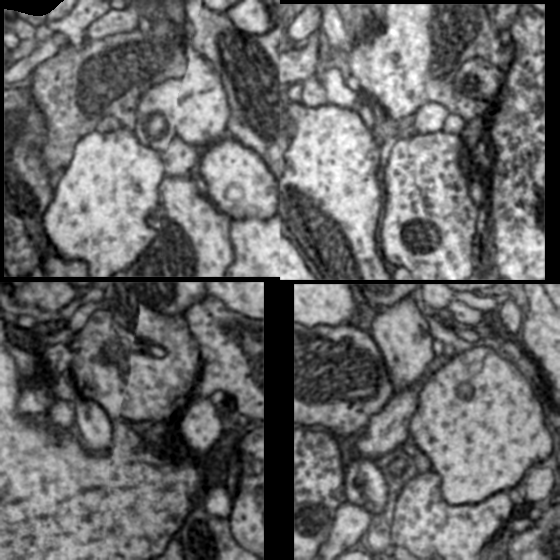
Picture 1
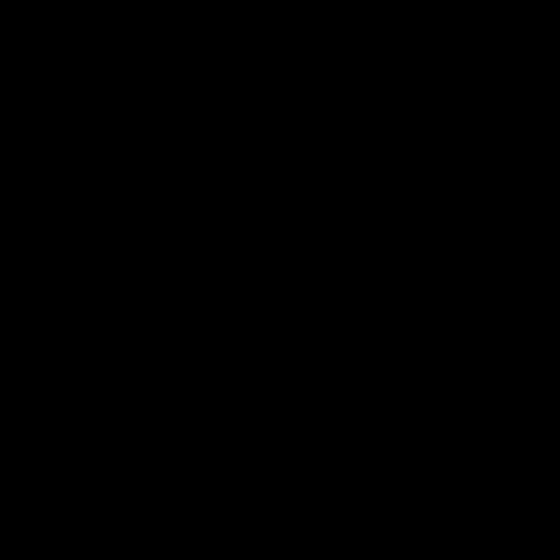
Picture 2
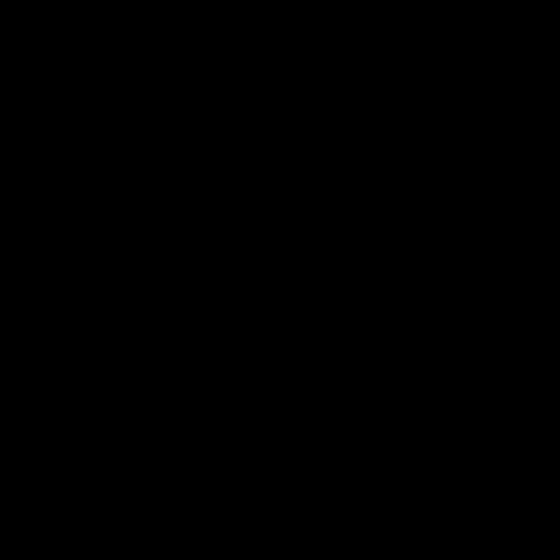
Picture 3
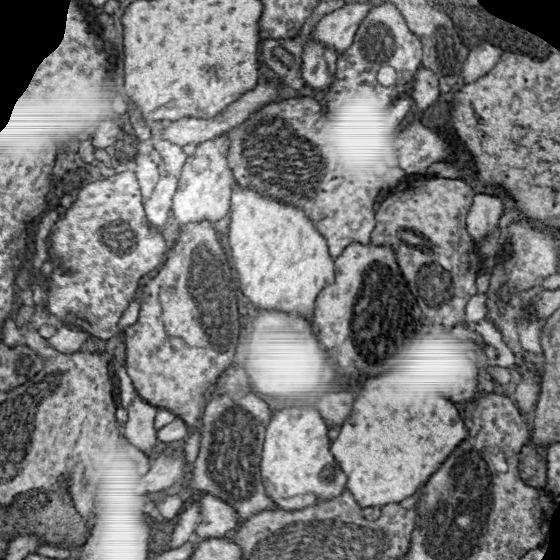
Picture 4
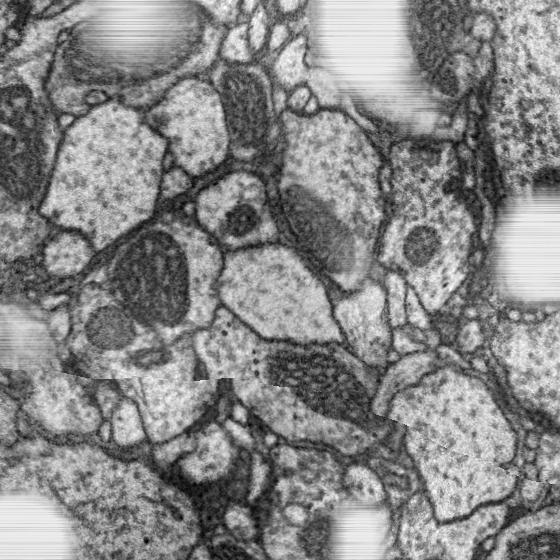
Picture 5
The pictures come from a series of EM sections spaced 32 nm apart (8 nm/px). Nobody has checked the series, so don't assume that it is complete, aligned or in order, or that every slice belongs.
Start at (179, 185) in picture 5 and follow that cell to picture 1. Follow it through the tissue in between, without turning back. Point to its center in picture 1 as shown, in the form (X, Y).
(178, 158)

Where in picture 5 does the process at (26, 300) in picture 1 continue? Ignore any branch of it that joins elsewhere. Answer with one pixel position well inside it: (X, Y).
(66, 254)

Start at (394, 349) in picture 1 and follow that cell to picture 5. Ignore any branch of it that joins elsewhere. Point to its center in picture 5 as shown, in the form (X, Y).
(362, 316)

